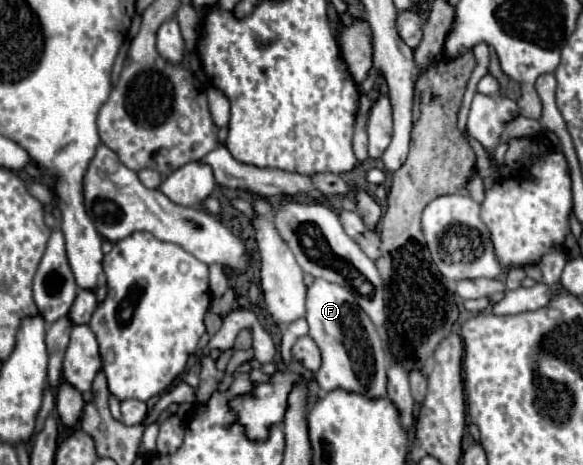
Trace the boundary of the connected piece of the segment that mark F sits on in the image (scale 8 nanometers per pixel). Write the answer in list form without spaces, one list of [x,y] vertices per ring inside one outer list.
[[[315,279],[307,289],[307,313],[309,335],[321,349],[323,365],[315,373],[321,389],[345,389],[367,397],[385,397],[387,387],[387,355],[383,351],[381,339],[375,325],[355,303],[355,293],[347,287],[329,283],[325,279]]]

